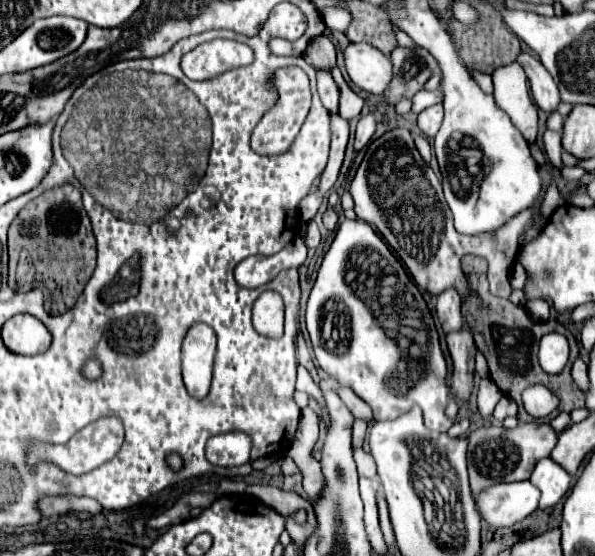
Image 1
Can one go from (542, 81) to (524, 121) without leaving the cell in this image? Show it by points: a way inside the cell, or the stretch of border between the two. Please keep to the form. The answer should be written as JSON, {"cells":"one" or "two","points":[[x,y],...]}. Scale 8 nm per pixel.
{"cells":"two","points":[[516,61],[525,70],[525,75],[528,79],[528,88],[530,90],[530,96],[532,96],[532,100],[535,102],[535,105],[538,108]]}

